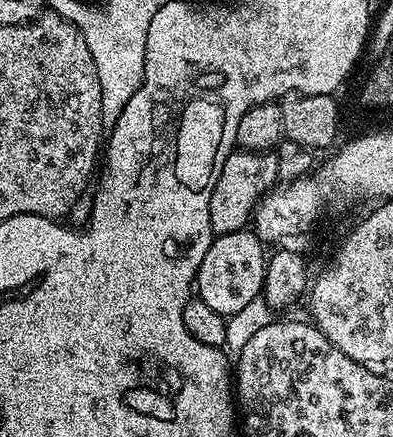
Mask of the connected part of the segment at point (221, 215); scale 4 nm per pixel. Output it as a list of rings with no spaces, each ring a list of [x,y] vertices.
[[[236,149],[225,160],[217,184],[213,184],[213,196],[209,196],[209,224],[212,235],[228,234],[248,229],[255,207],[264,194],[276,185],[279,175],[279,155],[275,152]]]

